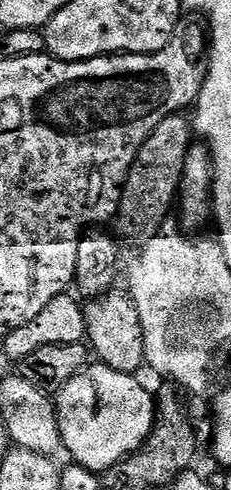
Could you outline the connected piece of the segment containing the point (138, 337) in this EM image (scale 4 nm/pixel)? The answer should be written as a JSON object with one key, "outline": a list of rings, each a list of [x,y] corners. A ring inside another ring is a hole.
{"outline":[[[112,289],[97,298],[90,298],[84,304],[85,333],[92,354],[102,364],[124,375],[136,376],[140,367],[146,366],[143,325],[139,321],[139,309],[128,290]]]}

